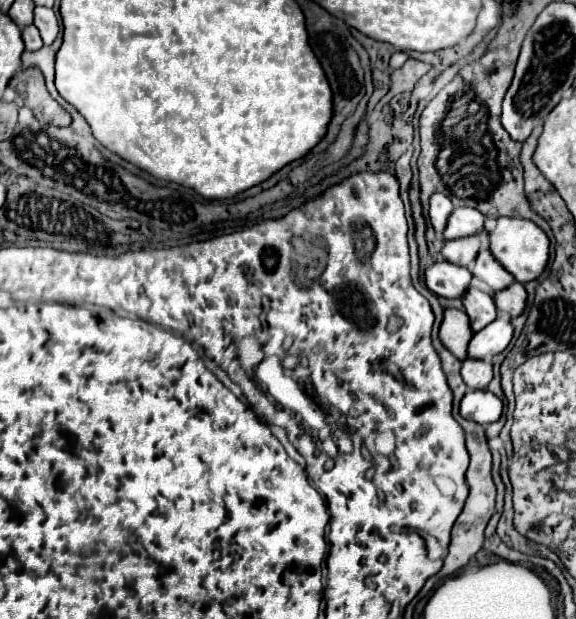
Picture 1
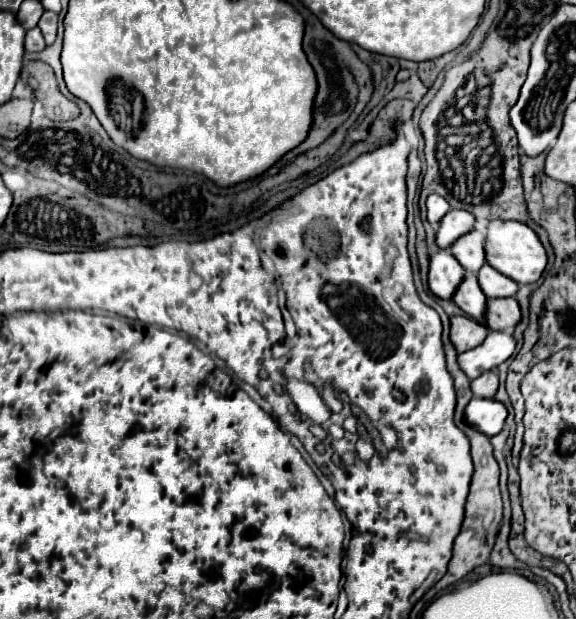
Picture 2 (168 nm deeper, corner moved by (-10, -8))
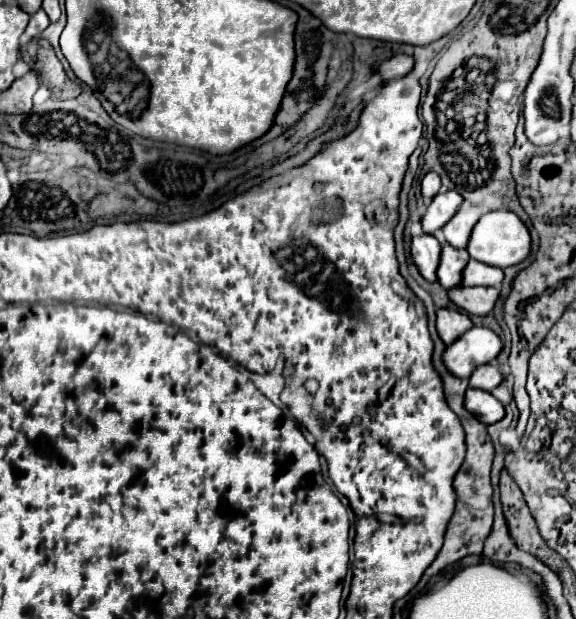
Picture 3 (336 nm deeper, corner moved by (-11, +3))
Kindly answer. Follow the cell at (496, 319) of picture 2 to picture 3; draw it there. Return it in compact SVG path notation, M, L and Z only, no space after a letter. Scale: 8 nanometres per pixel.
M458 287L448 291L450 299L470 315L488 315L494 311L494 305L500 297L496 287Z

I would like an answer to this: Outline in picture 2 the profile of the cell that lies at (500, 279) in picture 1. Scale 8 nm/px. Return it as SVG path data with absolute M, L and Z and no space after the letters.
M485 264L479 270L479 286L487 298L501 298L501 296L515 296L517 282L511 282L507 276L499 274L495 268Z

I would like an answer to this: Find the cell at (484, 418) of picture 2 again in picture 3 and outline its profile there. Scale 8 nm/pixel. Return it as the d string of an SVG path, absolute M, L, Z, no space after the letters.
M466 389L466 397L464 397L464 407L484 425L496 423L504 417L504 405L488 391L482 389Z

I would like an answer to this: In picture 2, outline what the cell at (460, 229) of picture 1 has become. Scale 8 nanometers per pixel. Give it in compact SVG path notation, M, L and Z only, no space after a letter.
M449 210L439 222L435 244L439 248L447 248L447 244L451 244L455 236L463 236L463 232L469 232L473 224L475 224L475 218L467 210Z

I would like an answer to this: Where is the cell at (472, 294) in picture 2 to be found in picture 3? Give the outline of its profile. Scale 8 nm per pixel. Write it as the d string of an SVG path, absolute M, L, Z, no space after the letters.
M442 243L442 257L440 257L440 267L438 267L438 281L446 289L460 287L460 273L464 273L464 265L470 261L468 253L462 249L454 249L448 243Z

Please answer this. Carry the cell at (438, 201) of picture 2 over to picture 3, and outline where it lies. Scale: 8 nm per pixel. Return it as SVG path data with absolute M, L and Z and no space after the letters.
M428 173L422 179L422 197L430 201L438 191L440 191L440 177L436 173Z

